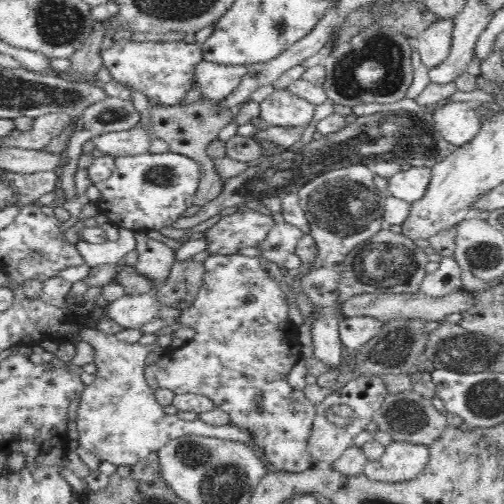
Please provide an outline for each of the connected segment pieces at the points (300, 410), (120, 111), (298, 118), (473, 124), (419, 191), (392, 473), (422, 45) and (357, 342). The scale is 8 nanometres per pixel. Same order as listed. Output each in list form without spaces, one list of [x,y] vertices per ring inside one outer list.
[[[238,253],[230,255],[214,254],[205,262],[206,272],[203,278],[203,285],[199,288],[198,296],[194,299],[194,302],[190,304],[190,307],[182,310],[179,313],[179,316],[174,319],[175,324],[178,323],[181,328],[193,329],[195,335],[180,348],[170,349],[167,353],[163,354],[162,359],[158,362],[146,364],[144,374],[148,385],[154,390],[168,389],[174,392],[175,395],[192,393],[195,395],[204,395],[210,398],[210,400],[213,400],[216,407],[230,415],[231,422],[234,426],[248,433],[248,437],[254,441],[253,446],[262,452],[264,460],[268,463],[270,469],[286,471],[289,473],[302,472],[310,469],[311,459],[306,450],[306,438],[310,436],[310,430],[312,430],[317,406],[306,398],[302,390],[291,387],[288,383],[287,376],[290,374],[292,366],[303,358],[301,351],[303,344],[299,341],[299,328],[289,319],[289,304],[286,303],[284,292],[280,289],[280,281],[283,276],[280,271],[280,266],[274,262],[269,262],[264,258],[258,258],[256,256],[250,258],[250,256],[242,256],[242,254]]]
[[[108,97],[105,101],[97,102],[86,108],[83,115],[74,122],[75,129],[71,135],[71,141],[67,148],[68,164],[60,169],[62,189],[65,191],[68,199],[73,199],[76,194],[76,183],[74,181],[75,173],[77,173],[78,157],[81,154],[81,147],[84,142],[109,132],[128,130],[138,125],[140,120],[140,111],[136,110],[132,100],[123,100],[118,97]]]
[[[274,89],[261,102],[259,116],[272,126],[306,128],[314,118],[315,108],[315,104],[300,98],[288,89]]]
[[[448,102],[433,113],[436,130],[456,147],[469,143],[481,129],[480,119],[469,102]]]
[[[412,167],[388,179],[386,193],[412,205],[424,197],[431,180],[430,167]]]
[[[394,441],[378,462],[368,461],[364,476],[381,483],[401,483],[420,476],[430,462],[430,447]]]
[[[440,19],[431,24],[417,39],[421,60],[430,70],[438,66],[449,55],[453,39],[454,21]]]
[[[344,317],[339,324],[339,337],[345,351],[359,349],[373,336],[380,333],[383,322],[372,318]]]

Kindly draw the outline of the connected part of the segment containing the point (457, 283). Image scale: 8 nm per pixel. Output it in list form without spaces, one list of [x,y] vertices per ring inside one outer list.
[[[454,255],[443,257],[439,269],[425,275],[419,288],[424,294],[441,297],[464,290],[462,286],[462,272]]]

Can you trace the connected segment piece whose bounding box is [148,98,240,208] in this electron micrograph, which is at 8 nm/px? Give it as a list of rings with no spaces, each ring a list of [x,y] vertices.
[[[201,98],[198,102],[195,101],[188,106],[160,106],[150,108],[150,111],[151,127],[148,131],[151,138],[153,140],[161,138],[168,144],[170,151],[189,156],[200,166],[202,176],[200,176],[200,186],[194,198],[194,205],[202,208],[206,204],[214,202],[222,193],[224,180],[218,175],[215,161],[208,156],[207,150],[212,141],[219,139],[219,134],[223,128],[240,114],[238,108],[224,109],[224,107],[216,105],[216,101]]]

